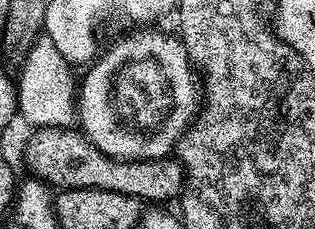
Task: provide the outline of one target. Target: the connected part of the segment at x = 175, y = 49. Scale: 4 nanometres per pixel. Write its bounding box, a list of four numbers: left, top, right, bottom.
[76,29,200,159]

